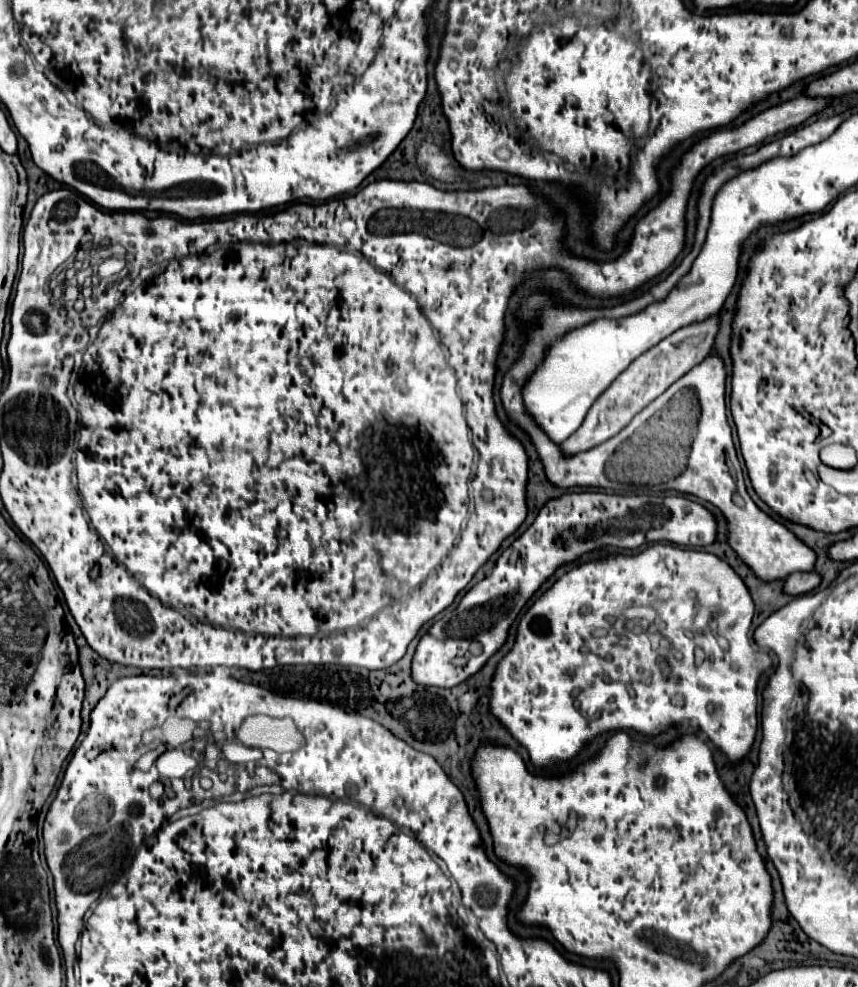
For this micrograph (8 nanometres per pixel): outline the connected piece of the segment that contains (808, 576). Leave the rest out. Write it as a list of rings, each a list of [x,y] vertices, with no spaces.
[[[807,571],[807,573],[793,573],[791,577],[787,577],[785,581],[785,591],[791,595],[803,595],[813,591],[815,587],[819,587],[823,581],[821,573],[817,571]]]

